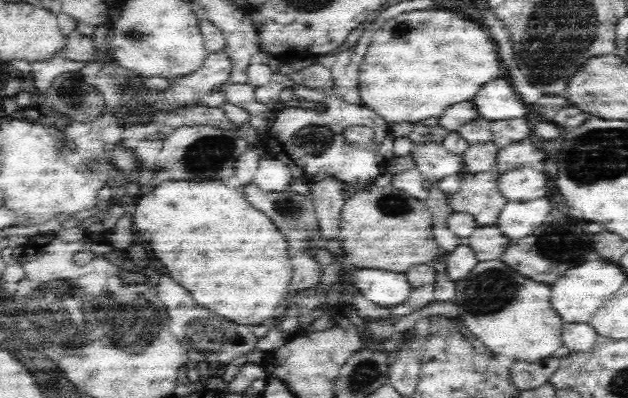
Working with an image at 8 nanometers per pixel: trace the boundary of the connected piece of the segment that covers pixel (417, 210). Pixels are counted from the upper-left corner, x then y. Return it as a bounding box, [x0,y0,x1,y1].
[337,185,437,273]

